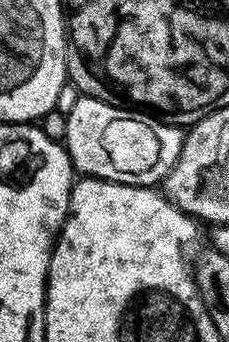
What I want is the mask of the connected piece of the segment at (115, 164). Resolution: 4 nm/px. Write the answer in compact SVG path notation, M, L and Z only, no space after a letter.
M80 96L72 104L72 112L64 116L66 138L64 145L79 175L87 178L103 178L125 186L157 187L166 179L182 151L183 131L168 122L160 122L136 110L125 110Z

